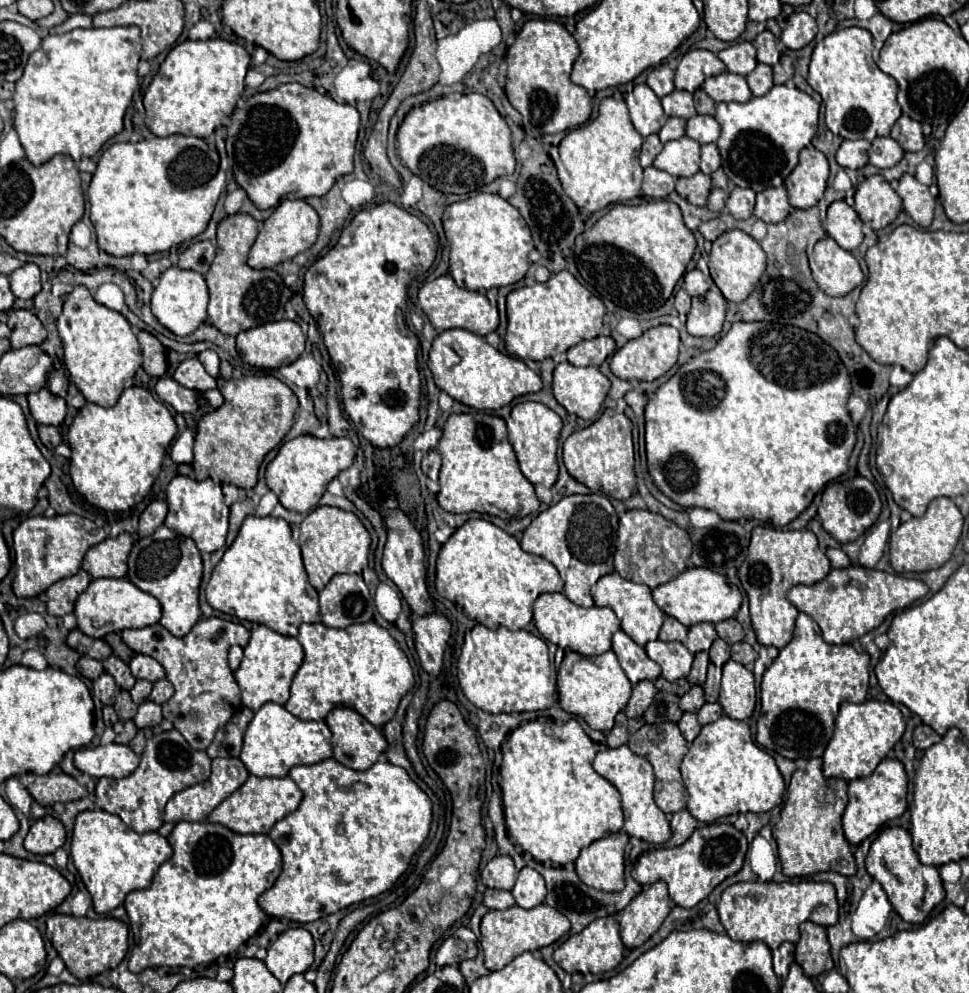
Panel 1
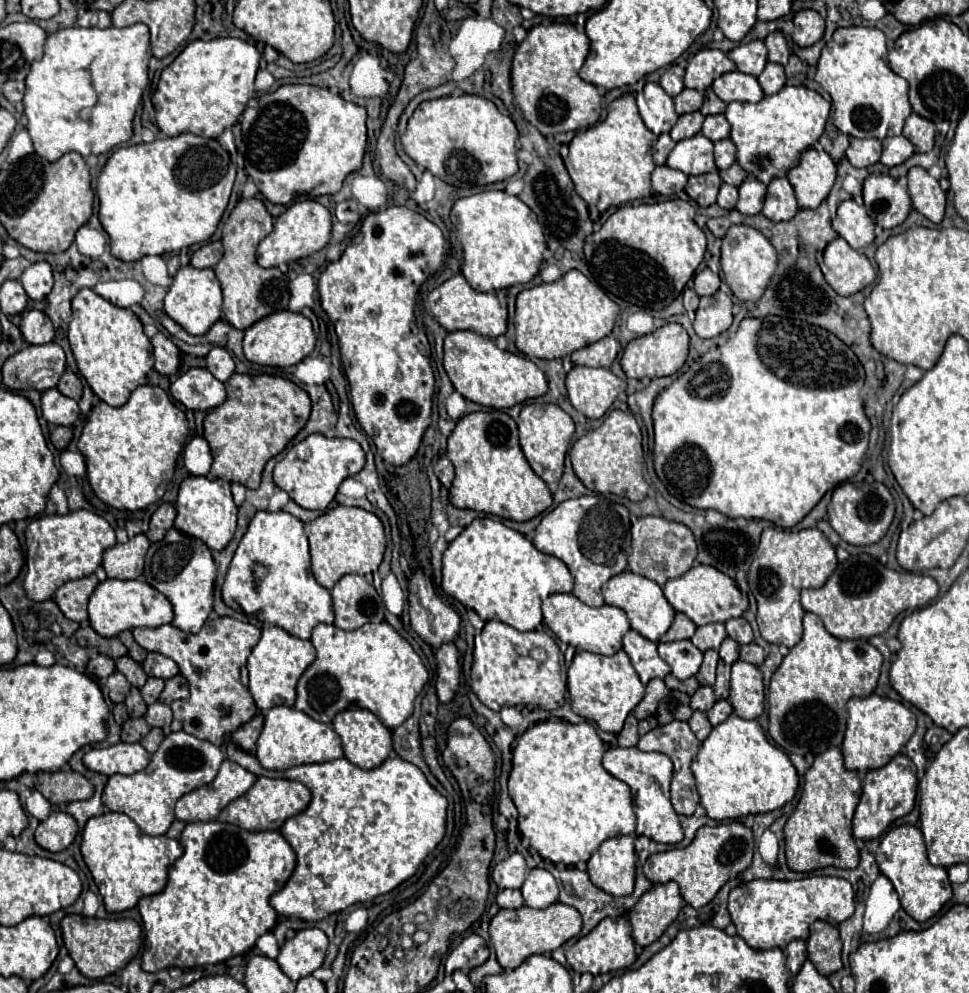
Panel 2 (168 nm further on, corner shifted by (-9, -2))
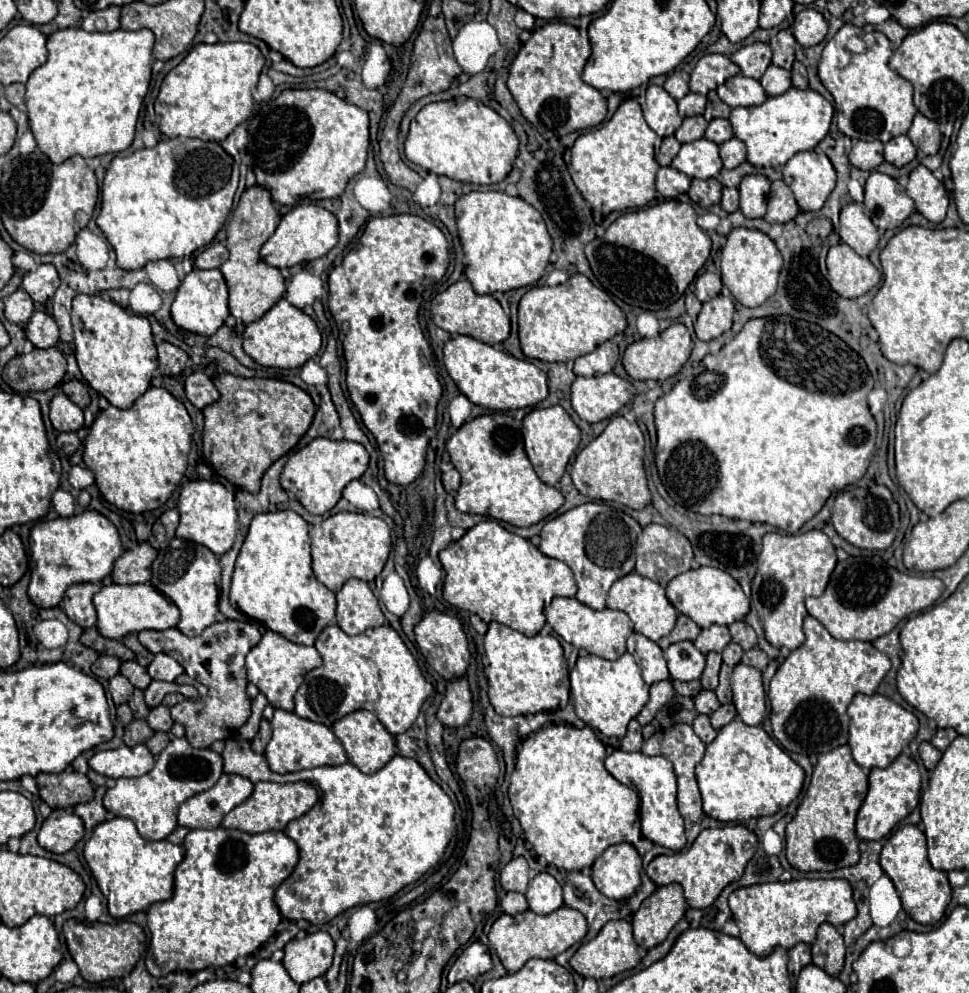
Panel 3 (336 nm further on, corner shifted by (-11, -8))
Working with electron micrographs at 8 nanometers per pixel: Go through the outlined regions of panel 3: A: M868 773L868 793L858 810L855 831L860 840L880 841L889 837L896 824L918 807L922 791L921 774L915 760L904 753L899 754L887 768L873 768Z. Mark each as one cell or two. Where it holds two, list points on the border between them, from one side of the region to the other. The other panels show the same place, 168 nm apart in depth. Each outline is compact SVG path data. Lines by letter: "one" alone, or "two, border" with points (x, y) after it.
A: one

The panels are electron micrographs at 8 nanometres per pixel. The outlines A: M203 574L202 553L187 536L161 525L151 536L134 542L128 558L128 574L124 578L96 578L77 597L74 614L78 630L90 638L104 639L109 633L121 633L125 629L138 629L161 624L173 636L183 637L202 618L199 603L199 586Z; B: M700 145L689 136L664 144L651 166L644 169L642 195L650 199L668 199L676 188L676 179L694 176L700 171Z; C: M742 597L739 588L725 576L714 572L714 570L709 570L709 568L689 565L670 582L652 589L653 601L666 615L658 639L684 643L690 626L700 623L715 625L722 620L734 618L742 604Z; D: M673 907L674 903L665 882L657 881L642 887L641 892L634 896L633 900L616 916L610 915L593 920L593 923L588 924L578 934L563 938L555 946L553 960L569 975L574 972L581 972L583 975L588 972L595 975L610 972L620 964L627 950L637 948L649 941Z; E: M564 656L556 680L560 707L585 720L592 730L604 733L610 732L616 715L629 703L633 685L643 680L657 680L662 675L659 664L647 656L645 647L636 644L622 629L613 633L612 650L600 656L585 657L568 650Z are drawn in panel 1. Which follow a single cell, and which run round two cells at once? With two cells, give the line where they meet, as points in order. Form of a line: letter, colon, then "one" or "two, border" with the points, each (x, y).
A: two, border (126, 578), (139, 588), (150, 593), (158, 601), (161, 608), (159, 622)
B: two, border (651, 165), (670, 173), (676, 178)
C: two, border (666, 615), (676, 617), (688, 628)
D: two, border (616, 915), (620, 939), (627, 949)
E: two, border (612, 649), (620, 667), (632, 685)

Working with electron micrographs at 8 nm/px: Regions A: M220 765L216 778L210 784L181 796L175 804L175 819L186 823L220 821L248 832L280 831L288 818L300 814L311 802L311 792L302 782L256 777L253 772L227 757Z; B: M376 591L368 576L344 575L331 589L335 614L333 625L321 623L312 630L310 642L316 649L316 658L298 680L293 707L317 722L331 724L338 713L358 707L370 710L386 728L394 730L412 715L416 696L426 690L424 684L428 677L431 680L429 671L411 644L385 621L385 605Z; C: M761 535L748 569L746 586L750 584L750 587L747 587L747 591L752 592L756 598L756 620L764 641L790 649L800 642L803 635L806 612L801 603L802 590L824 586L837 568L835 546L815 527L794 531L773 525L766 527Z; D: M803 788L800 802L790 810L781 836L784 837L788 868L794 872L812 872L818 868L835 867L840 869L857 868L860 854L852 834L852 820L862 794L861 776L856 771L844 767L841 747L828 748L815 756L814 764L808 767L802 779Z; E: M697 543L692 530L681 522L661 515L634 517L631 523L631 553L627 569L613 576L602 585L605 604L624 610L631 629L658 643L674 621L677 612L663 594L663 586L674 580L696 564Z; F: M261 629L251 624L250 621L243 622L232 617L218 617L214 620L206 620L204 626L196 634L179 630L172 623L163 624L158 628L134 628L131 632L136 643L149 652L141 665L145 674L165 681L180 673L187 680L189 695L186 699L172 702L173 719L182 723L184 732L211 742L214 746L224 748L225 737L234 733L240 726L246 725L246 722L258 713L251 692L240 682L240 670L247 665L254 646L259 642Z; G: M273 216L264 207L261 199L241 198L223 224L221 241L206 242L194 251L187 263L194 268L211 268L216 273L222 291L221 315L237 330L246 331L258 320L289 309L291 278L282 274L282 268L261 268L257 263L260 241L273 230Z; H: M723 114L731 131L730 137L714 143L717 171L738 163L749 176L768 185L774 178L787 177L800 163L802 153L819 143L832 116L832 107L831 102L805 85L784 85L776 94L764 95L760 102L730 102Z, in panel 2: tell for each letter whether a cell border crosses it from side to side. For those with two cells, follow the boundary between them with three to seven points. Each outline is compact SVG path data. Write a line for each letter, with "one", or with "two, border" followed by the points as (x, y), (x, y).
A: two, border (257, 777), (248, 789), (232, 799), (219, 812), (217, 820)
B: two, border (384, 621), (364, 623), (350, 630), (332, 625)
C: one
D: one
E: two, border (627, 569), (652, 579), (662, 587)
F: two, border (149, 652), (156, 651), (166, 655), (176, 664), (179, 672)
G: two, border (221, 241), (223, 254), (213, 266), (213, 269)
H: two, border (729, 137), (735, 146), (736, 162)

